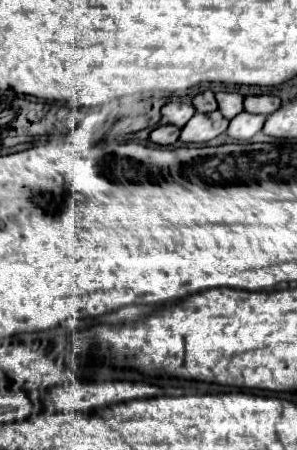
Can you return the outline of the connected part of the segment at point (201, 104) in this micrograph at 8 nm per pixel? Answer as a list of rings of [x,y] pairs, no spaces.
[[[205,90],[201,94],[197,94],[193,98],[193,106],[197,112],[213,112],[217,110],[217,102],[215,102],[215,94],[211,90]]]

